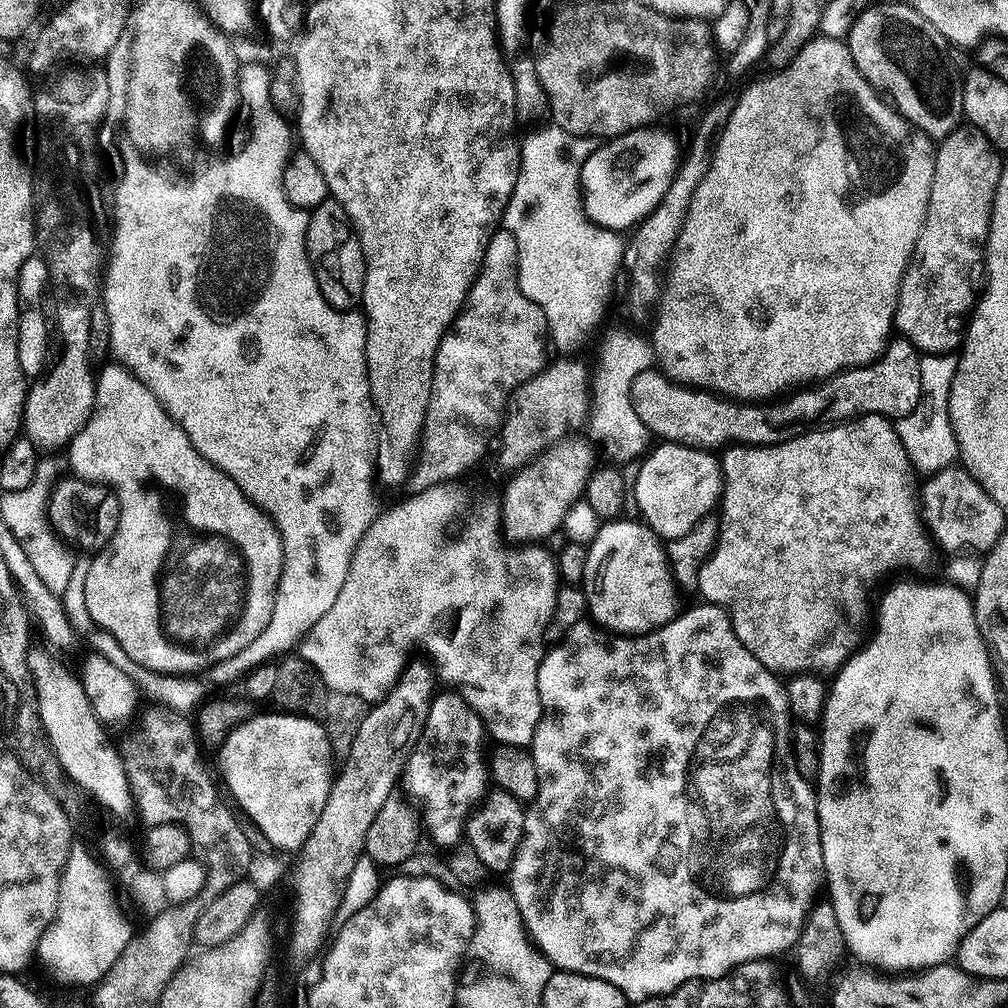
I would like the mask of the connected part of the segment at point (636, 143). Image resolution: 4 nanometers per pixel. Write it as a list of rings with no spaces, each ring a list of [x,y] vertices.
[[[649,126],[627,132],[621,136],[611,137],[601,146],[593,147],[586,158],[580,175],[580,190],[584,198],[584,212],[600,228],[609,228],[611,232],[635,229],[641,220],[646,219],[662,202],[662,194],[670,190],[670,182],[676,177],[676,170],[682,159],[682,148],[676,145],[676,140],[667,132],[664,126]]]

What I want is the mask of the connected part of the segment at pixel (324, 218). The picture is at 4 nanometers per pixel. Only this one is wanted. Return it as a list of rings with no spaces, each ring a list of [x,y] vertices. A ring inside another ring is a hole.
[[[323,200],[308,212],[306,250],[318,290],[322,290],[322,298],[335,308],[355,309],[364,298],[364,251],[360,249],[355,231],[348,222],[346,210],[342,210],[337,200]]]

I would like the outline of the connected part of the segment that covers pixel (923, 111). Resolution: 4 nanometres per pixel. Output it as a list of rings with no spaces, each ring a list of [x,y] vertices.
[[[902,2],[873,3],[856,19],[846,43],[866,82],[918,131],[939,142],[961,127],[964,81],[952,65],[948,41],[918,10]]]

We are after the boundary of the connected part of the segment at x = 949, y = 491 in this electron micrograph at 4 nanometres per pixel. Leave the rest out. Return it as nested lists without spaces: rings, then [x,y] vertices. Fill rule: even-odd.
[[[962,466],[931,473],[918,492],[922,519],[935,540],[948,554],[984,554],[1003,535],[1005,509]]]

